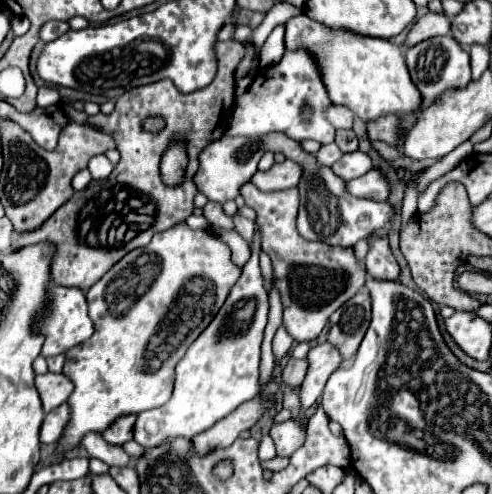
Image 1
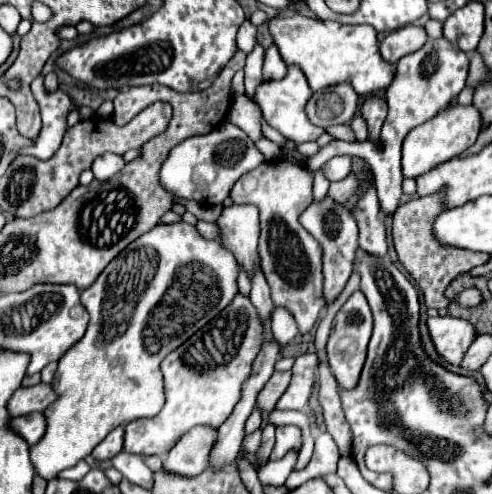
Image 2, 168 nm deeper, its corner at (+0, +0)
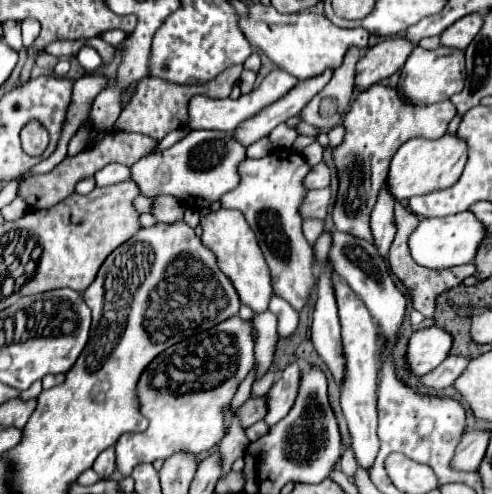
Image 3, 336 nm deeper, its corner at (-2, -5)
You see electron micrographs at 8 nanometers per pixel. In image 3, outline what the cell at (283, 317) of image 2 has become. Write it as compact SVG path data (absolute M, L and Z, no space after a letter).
M273 296L271 302L269 302L269 310L277 316L279 320L279 326L277 326L277 332L281 338L289 338L295 330L297 330L297 324L299 324L299 314L289 306L289 302L285 302L283 298L279 296Z

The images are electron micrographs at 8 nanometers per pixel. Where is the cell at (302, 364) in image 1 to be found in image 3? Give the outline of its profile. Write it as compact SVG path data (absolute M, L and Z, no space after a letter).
M265 396L261 398L249 398L241 408L239 408L239 418L243 428L253 426L255 422L263 420L267 414L267 406L265 406Z

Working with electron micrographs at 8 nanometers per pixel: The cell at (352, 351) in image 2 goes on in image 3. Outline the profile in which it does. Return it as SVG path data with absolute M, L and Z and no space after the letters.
M337 276L335 280L335 298L339 308L341 320L341 338L343 338L343 354L345 354L345 376L341 382L341 408L349 424L351 432L351 446L359 466L369 468L379 452L379 438L377 438L377 350L379 350L379 336L377 326L361 302L357 294Z

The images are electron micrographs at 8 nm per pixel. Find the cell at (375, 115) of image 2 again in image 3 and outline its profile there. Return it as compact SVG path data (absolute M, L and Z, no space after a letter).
M373 84L369 90L361 92L351 102L351 108L343 118L347 136L343 144L333 150L335 166L339 170L339 194L333 208L335 228L345 234L353 234L357 238L365 238L367 242L373 242L369 218L379 188L387 176L389 160L399 150L399 146L411 138L441 138L447 132L447 126L455 114L457 108L449 100L433 106L411 106L401 100L397 88L389 88L383 84Z

